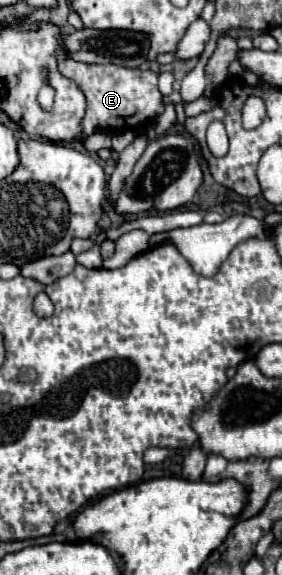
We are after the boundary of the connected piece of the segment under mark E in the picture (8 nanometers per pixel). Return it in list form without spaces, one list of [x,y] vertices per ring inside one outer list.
[[[73,58],[61,60],[61,74],[75,80],[81,90],[85,92],[86,110],[83,118],[83,132],[85,136],[95,132],[123,132],[127,128],[137,128],[143,122],[157,118],[163,114],[163,102],[161,92],[157,90],[157,74],[151,70],[138,68],[113,68],[111,64],[105,66],[93,66],[93,64],[81,64]]]

